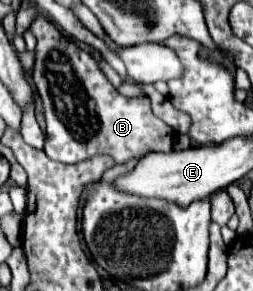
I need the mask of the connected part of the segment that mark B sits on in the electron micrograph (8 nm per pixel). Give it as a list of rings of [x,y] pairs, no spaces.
[[[38,17],[30,31],[38,39],[34,85],[44,103],[46,145],[50,159],[60,163],[80,163],[94,155],[110,155],[116,163],[126,163],[152,151],[168,153],[174,147],[174,129],[152,113],[148,97],[124,97],[106,79],[96,59],[62,35],[46,17]]]

